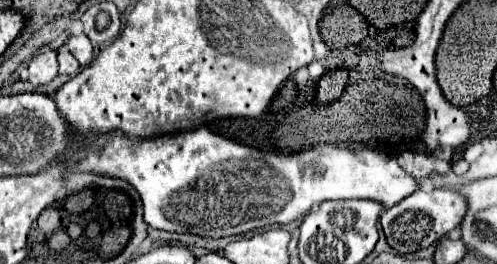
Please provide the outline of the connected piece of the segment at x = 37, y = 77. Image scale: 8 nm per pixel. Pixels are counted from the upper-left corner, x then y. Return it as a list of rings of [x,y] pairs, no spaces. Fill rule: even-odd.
[[[44,51],[40,55],[36,55],[30,63],[28,63],[28,71],[30,77],[28,81],[32,85],[46,85],[48,81],[52,81],[58,75],[58,63],[56,63],[56,51]]]

